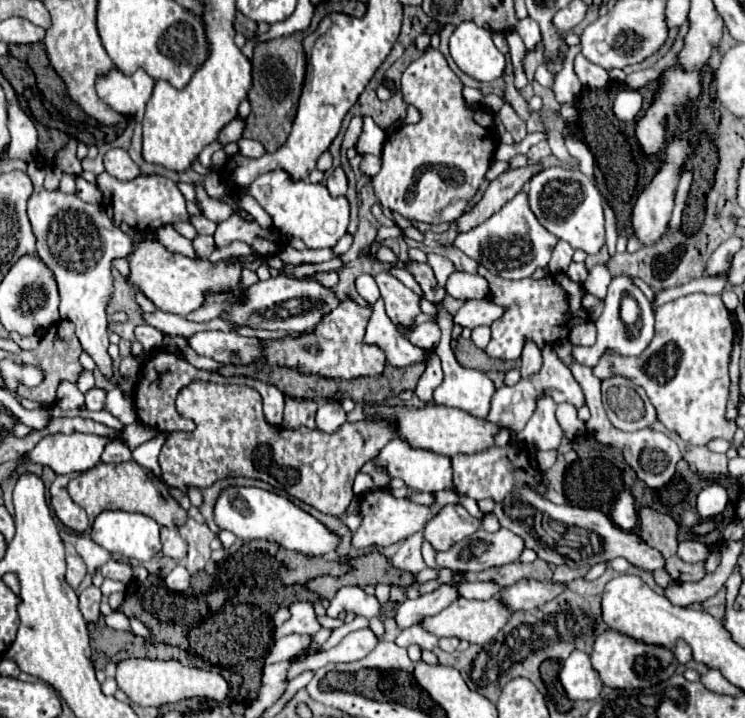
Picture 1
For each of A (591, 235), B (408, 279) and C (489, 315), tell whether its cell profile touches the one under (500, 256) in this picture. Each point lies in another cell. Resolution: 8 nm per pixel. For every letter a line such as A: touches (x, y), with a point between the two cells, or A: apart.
A: touches (538, 220)
B: apart
C: apart

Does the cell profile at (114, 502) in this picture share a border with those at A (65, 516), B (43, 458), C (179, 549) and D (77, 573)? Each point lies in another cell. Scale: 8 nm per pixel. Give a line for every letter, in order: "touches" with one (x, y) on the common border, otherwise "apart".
A: touches (75, 502)
B: touches (88, 468)
C: touches (169, 527)
D: apart

